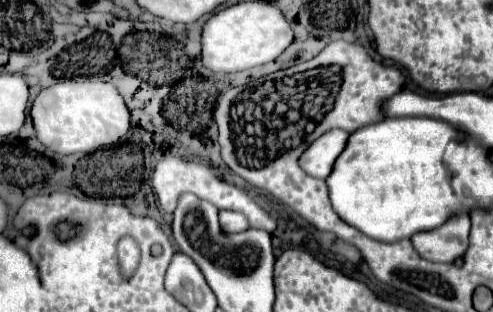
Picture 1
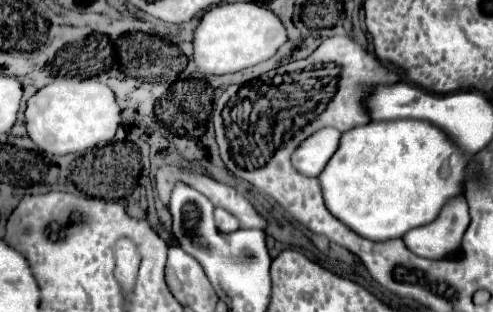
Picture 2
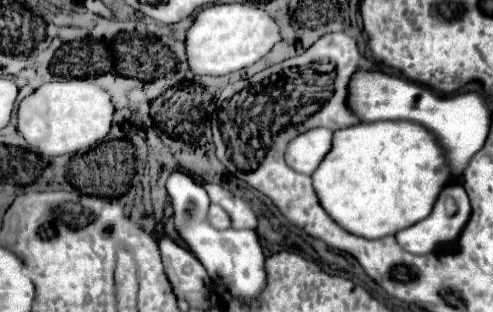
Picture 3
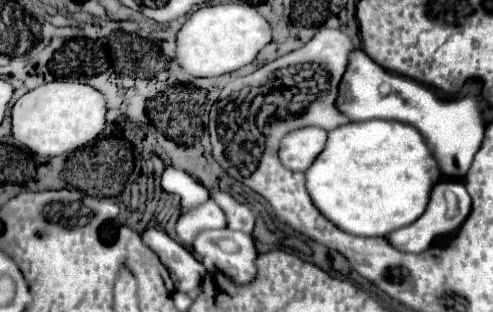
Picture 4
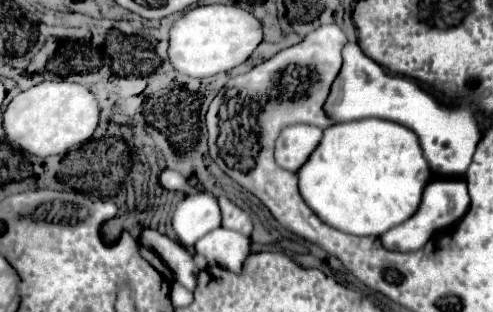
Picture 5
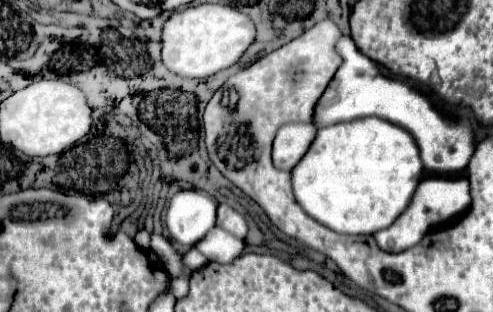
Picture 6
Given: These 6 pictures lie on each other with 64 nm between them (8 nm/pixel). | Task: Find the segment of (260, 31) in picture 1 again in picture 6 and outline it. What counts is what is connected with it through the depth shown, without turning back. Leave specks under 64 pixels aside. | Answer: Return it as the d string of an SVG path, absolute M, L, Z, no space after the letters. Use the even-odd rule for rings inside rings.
M200 4L178 10L164 24L162 62L178 76L206 78L234 66L256 38L254 22L236 8L222 4Z

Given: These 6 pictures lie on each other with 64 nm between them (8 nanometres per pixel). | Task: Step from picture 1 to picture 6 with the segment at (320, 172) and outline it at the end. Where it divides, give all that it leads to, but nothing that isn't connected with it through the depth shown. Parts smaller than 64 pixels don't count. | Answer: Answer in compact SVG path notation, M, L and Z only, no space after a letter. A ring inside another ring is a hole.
M284 124L274 138L274 166L280 170L292 170L304 152L308 152L316 132L318 130L314 124Z

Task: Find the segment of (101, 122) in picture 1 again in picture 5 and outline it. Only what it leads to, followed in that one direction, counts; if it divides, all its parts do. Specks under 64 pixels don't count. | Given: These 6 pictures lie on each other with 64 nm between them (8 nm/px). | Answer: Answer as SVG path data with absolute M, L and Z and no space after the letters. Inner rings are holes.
M42 82L20 92L4 112L4 130L12 146L18 146L34 156L66 154L70 148L92 138L100 122L96 96L82 84L74 82Z

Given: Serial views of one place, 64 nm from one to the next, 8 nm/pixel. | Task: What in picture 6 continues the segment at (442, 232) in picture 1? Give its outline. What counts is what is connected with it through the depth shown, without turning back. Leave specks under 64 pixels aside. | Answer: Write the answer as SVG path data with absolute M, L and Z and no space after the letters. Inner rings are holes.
M426 178L418 188L416 194L404 212L390 228L380 230L374 234L378 246L386 252L404 252L412 246L416 246L428 232L430 228L442 226L452 222L454 218L462 216L470 208L470 184L466 178Z

